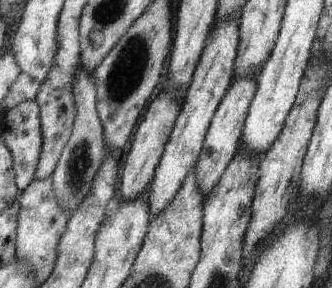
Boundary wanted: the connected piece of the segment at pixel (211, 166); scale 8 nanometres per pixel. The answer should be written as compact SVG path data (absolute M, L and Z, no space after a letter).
M248 73L246 77L238 77L230 83L224 98L214 111L214 116L211 118L208 125L202 148L200 149L198 160L193 168L196 183L198 183L198 191L206 196L210 193L210 189L214 187L214 183L220 180L222 171L226 169L226 165L231 163L234 157L234 151L239 146L242 129L246 118L246 111L250 105L252 97L256 91L255 77L259 73Z

